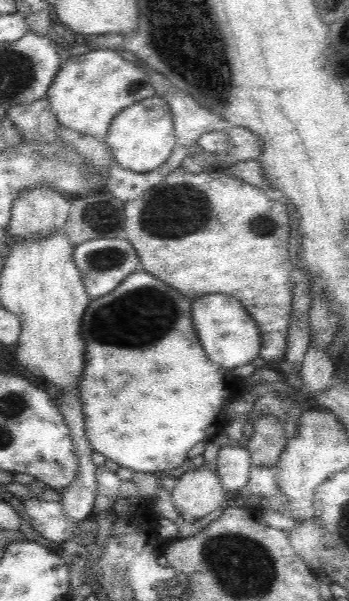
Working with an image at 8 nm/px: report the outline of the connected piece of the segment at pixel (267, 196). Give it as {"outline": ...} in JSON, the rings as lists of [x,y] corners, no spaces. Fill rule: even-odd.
{"outline":[[[222,165],[198,174],[186,172],[180,166],[136,200],[124,202],[124,210],[124,238],[136,250],[142,270],[192,300],[216,292],[236,296],[258,327],[260,359],[266,364],[280,364],[285,360],[292,290],[297,276],[288,254],[292,220],[283,200],[272,195],[267,188],[256,187],[222,173]]]}

